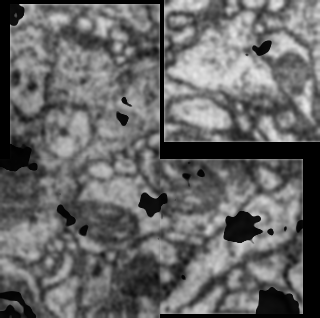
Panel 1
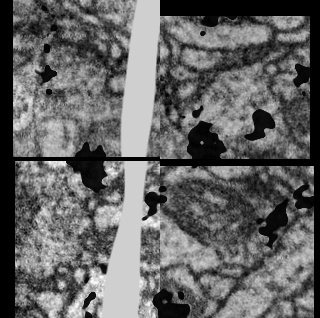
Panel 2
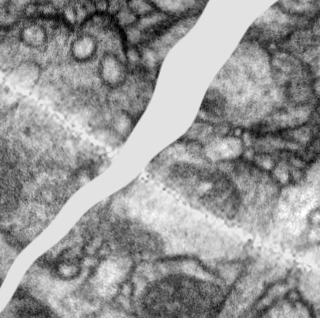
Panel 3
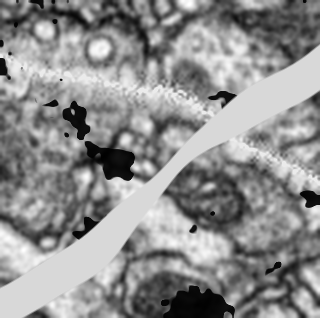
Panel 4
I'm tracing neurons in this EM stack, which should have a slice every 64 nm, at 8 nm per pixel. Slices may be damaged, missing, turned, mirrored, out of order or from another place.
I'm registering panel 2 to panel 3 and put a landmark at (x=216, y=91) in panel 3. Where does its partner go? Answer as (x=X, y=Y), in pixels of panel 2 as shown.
(x=216, y=117)

